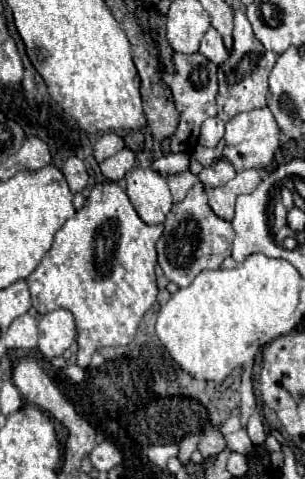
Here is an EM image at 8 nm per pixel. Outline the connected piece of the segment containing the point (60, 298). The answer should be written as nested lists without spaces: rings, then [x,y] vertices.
[[[101,182],[97,184],[85,206],[63,224],[63,228],[55,234],[51,250],[43,256],[41,264],[25,278],[27,288],[31,292],[33,308],[39,314],[53,312],[53,310],[67,310],[75,318],[77,326],[77,366],[87,368],[91,362],[91,356],[105,346],[125,346],[133,340],[137,326],[143,318],[143,314],[155,304],[157,298],[157,284],[155,284],[155,264],[157,264],[157,252],[155,244],[163,234],[164,225],[149,226],[145,224],[135,208],[131,206],[125,190],[117,182]]]

